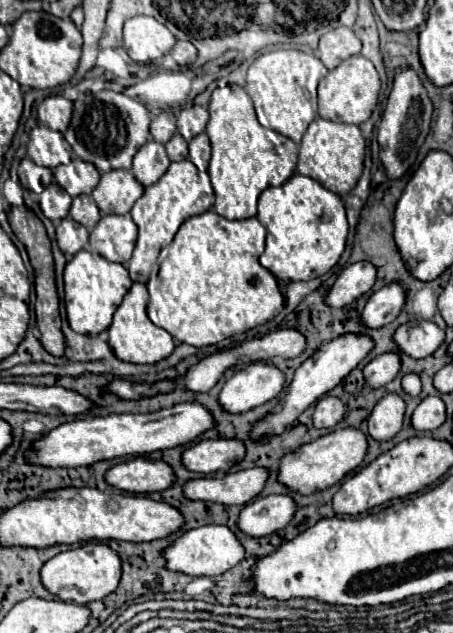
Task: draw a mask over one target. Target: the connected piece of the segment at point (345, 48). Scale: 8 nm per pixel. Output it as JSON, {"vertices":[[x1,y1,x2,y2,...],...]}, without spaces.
{"vertices":[[334,28,328,34,320,38,320,46,316,50,316,56,322,60,322,64,328,70,334,70,342,60,360,54,362,42,350,28]]}

